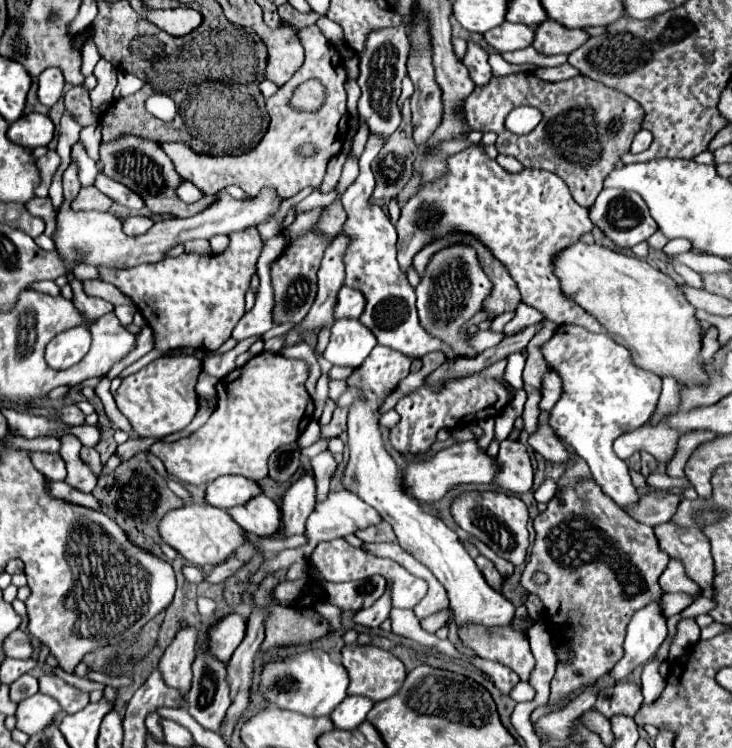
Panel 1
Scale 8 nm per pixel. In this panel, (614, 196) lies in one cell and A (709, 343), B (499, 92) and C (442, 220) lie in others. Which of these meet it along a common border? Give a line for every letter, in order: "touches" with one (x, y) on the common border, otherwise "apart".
A: apart
B: touches (596, 198)
C: touches (590, 218)

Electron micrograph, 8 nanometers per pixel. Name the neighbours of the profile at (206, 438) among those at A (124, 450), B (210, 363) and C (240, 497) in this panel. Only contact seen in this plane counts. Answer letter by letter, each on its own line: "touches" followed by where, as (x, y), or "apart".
A: touches (153, 442)
B: touches (228, 374)
C: touches (232, 475)

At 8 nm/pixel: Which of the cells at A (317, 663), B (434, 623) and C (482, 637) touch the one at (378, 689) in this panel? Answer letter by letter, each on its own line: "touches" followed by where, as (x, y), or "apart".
A: touches (347, 674)
B: apart
C: apart

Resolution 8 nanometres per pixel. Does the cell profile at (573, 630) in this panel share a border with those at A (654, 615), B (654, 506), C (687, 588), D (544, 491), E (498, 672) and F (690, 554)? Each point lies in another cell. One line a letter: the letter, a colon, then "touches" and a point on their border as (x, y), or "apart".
A: touches (625, 632)
B: touches (640, 522)
C: touches (660, 576)
D: touches (552, 496)
E: apart
F: touches (658, 545)

